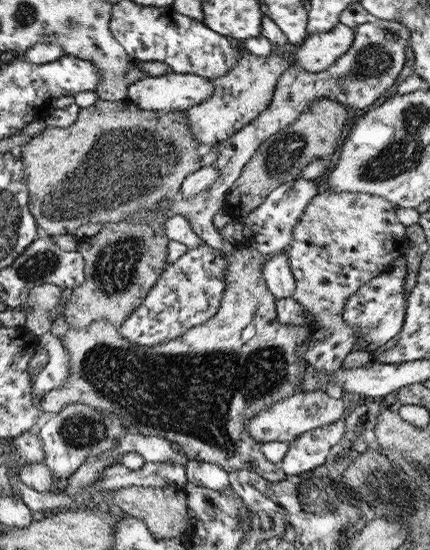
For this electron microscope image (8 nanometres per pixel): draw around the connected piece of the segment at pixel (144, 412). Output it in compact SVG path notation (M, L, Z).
M243 242L235 244L235 252L230 252L226 257L226 290L222 294L222 302L220 308L217 310L217 314L204 324L188 329L182 336L179 336L175 340L162 343L160 345L152 347L141 347L134 345L130 341L126 341L117 328L113 325L108 325L105 321L97 321L90 324L88 328L82 328L82 330L68 329L66 333L60 337L64 348L66 348L68 355L70 356L70 375L64 383L64 387L58 387L54 390L47 392L46 396L42 396L38 400L40 408L46 413L59 413L66 404L88 404L100 412L106 412L106 414L114 414L120 418L122 426L126 428L128 433L142 434L142 436L158 436L158 438L166 438L168 442L180 444L182 446L182 452L189 458L189 460L200 460L204 462L211 462L214 464L222 465L222 468L226 472L231 473L238 469L248 469L252 472L256 472L262 476L262 478L269 480L270 482L280 482L287 476L282 470L279 463L273 463L269 461L264 452L262 452L263 443L254 440L250 436L250 430L248 430L248 423L250 419L257 415L262 409L270 407L270 405L286 399L294 395L300 389L300 379L304 377L304 371L308 363L303 360L303 357L298 356L296 348L300 344L309 339L312 328L303 327L301 325L280 323L277 320L277 300L275 296L269 291L266 286L266 280L264 280L264 274L262 274L262 267L268 259L272 257L272 254L260 254L255 247L250 246L249 243Z

